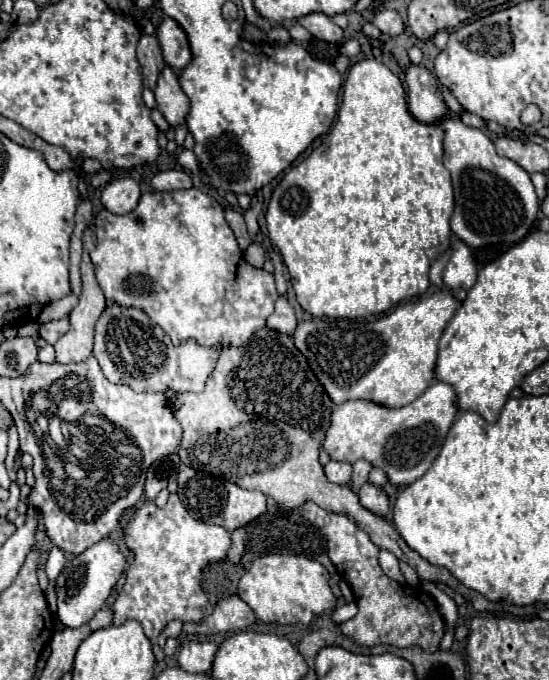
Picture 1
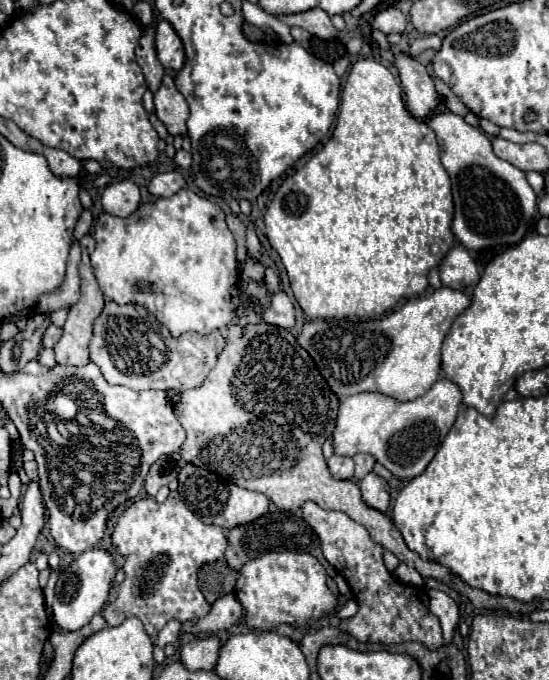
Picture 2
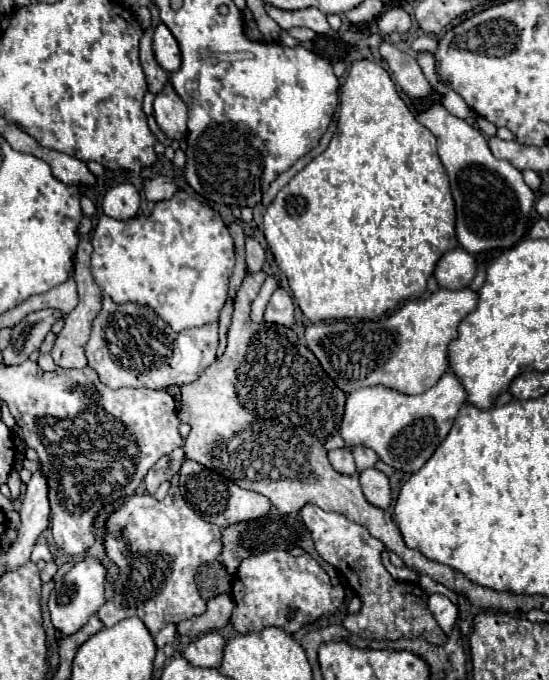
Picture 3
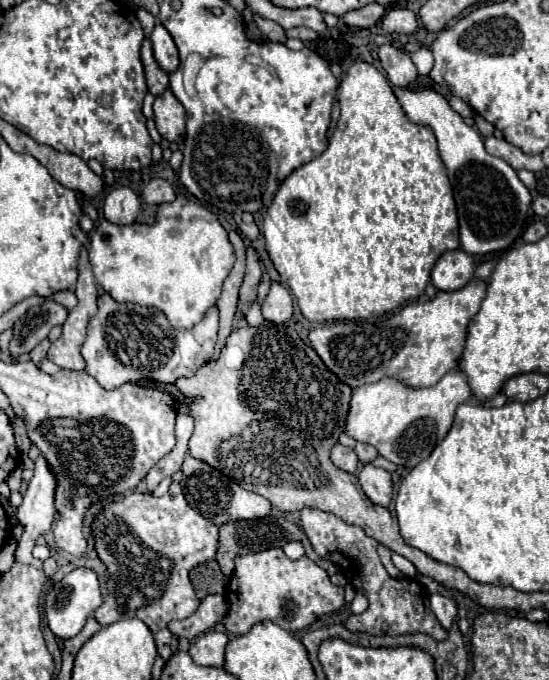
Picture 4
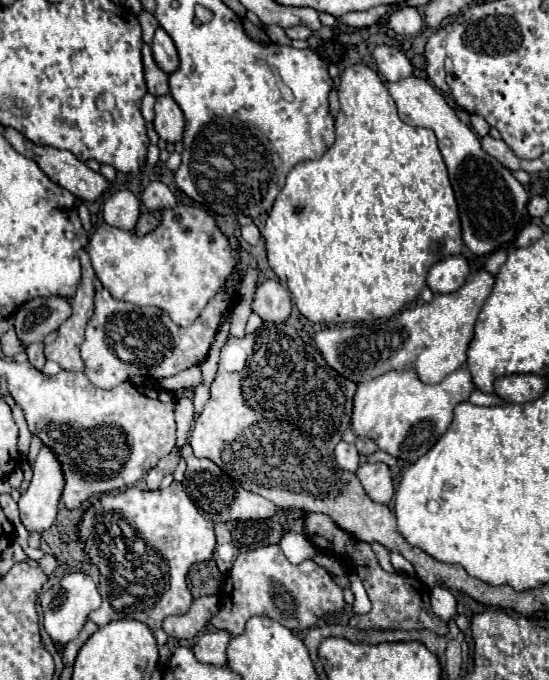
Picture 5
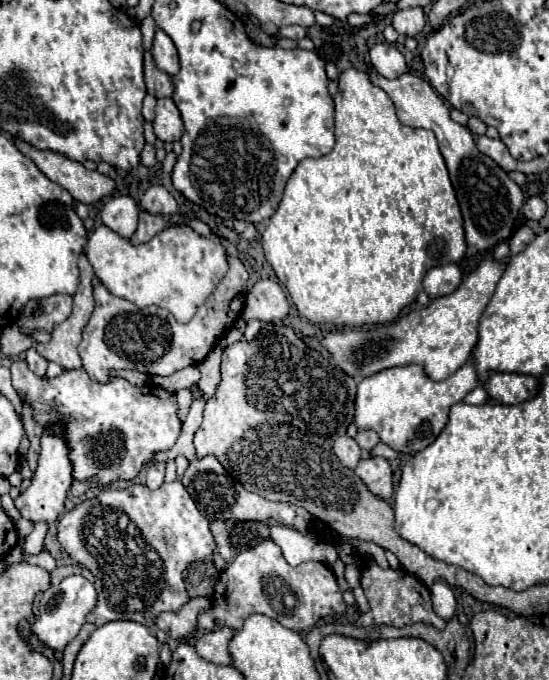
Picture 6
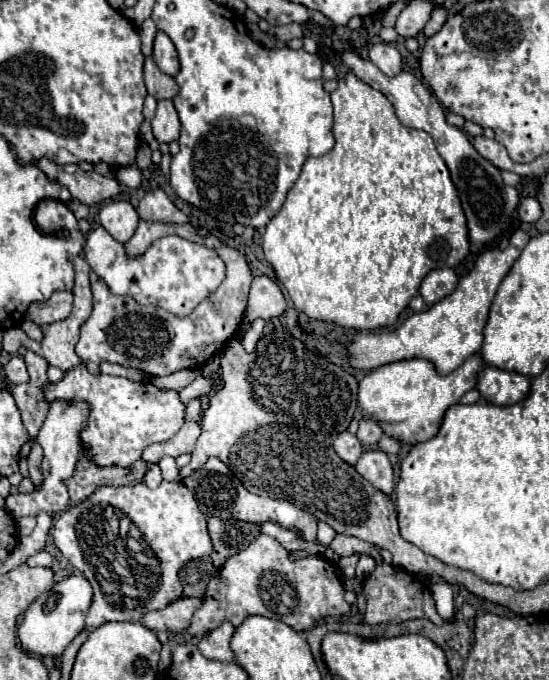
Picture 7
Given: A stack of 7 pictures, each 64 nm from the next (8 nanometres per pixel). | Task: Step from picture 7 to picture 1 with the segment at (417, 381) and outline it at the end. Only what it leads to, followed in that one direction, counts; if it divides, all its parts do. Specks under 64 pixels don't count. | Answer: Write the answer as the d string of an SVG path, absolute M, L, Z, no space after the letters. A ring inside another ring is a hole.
M440 380L432 382L420 398L402 408L388 408L370 400L346 400L340 406L334 406L322 446L332 460L356 462L358 458L364 458L374 466L380 466L392 484L406 486L428 472L456 414L456 390Z

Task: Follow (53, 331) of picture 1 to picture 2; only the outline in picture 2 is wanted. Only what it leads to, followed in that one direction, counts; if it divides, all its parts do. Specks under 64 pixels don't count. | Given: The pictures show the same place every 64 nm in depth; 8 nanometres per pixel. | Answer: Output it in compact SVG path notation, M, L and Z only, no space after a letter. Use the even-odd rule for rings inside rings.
M54 324L46 330L46 334L44 334L44 340L42 340L42 346L44 348L52 348L56 342L58 342L58 338L60 338L60 334L62 334L62 328L56 328Z

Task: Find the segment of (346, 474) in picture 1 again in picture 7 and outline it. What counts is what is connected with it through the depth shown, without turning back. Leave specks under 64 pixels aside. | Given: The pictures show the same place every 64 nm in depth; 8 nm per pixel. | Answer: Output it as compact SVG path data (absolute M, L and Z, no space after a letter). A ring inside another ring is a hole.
M348 430L346 432L342 432L336 440L334 440L334 450L336 450L336 454L344 460L344 462L348 462L348 464L356 464L356 460L360 458L360 454L362 454L362 444L360 444L360 440L354 436L354 434L350 434Z

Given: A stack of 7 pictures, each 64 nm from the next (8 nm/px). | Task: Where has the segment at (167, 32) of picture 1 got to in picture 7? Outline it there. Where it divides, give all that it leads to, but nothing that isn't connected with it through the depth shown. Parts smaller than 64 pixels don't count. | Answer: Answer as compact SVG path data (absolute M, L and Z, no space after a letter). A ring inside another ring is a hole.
M158 32L156 34L156 40L154 40L154 54L152 54L156 66L168 74L168 76L176 76L180 66L178 66L178 54L176 54L176 48L172 44L172 40L164 34L164 32Z

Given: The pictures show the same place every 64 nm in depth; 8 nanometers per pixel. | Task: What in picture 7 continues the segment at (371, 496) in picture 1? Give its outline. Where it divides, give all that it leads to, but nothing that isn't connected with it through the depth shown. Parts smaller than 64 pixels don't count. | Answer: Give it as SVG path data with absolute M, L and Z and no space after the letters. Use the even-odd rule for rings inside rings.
M368 448L360 460L354 466L360 476L364 476L368 482L372 482L376 488L380 488L384 494L390 494L394 488L394 472L392 464L386 456L386 452L378 448Z

